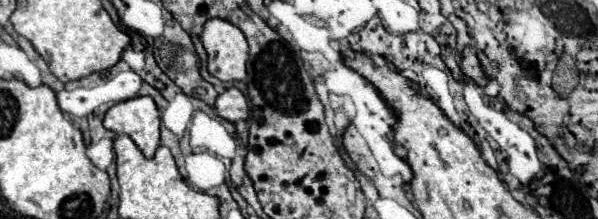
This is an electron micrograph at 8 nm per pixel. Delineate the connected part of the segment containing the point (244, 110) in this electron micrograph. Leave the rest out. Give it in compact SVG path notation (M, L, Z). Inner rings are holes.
M230 87L222 95L218 95L214 109L222 119L226 119L230 123L236 123L240 119L248 119L248 113L250 113L246 97L236 87Z

